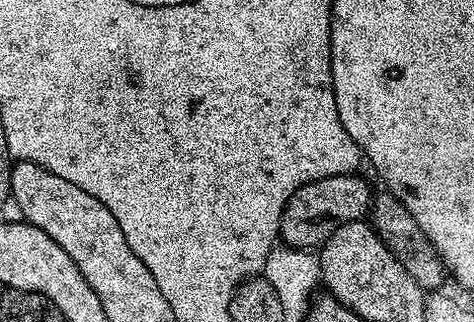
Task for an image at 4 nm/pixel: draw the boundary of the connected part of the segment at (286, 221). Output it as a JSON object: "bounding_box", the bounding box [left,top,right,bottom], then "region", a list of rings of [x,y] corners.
{"bounding_box":[279,174,373,249],"region":[[[359,174],[330,176],[309,182],[298,188],[289,198],[279,223],[279,234],[284,245],[301,249],[318,249],[345,222],[362,220],[370,213],[373,188]]]}

